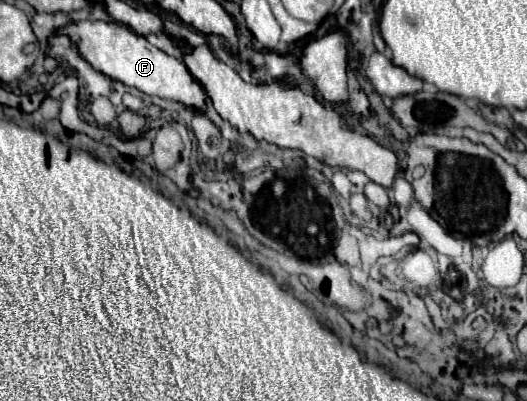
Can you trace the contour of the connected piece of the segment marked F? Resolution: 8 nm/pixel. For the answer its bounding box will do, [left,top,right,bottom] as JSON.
[53,21,205,111]

